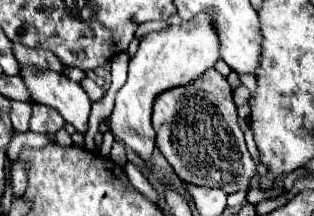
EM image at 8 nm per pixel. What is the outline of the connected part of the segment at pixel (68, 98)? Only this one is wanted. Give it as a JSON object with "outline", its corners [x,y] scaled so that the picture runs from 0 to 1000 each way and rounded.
{"outline":[[[67,310],[67,356],[92,403],[118,477],[156,486],[194,523],[194,542],[226,569],[252,616],[277,616],[277,551],[290,523],[290,458],[258,412],[252,384],[213,366],[175,329],[111,329],[99,310]]]}

